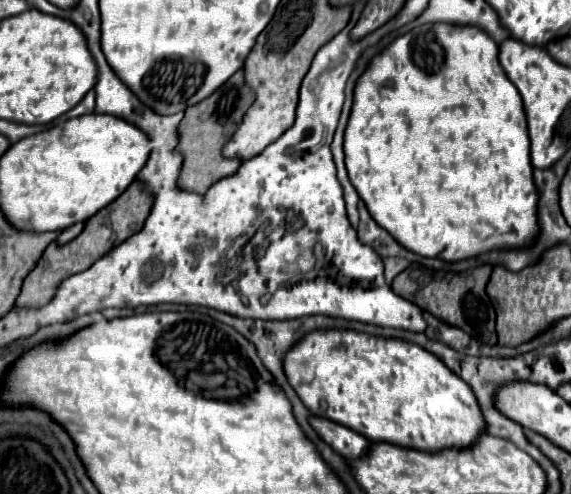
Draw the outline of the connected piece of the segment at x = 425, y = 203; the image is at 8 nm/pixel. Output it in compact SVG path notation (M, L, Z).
M425 24L409 30L407 34L395 38L385 50L371 58L365 72L357 78L353 90L353 106L349 114L349 122L345 128L345 164L351 178L351 184L359 192L361 200L365 202L373 220L389 230L401 246L409 248L411 252L427 258L441 258L445 262L459 262L487 250L495 248L521 248L529 246L539 232L537 226L537 188L533 182L533 166L529 158L529 136L527 136L527 120L523 112L523 102L517 88L505 76L503 68L497 60L499 48L495 40L485 34L485 30L477 26L457 26L457 24Z

